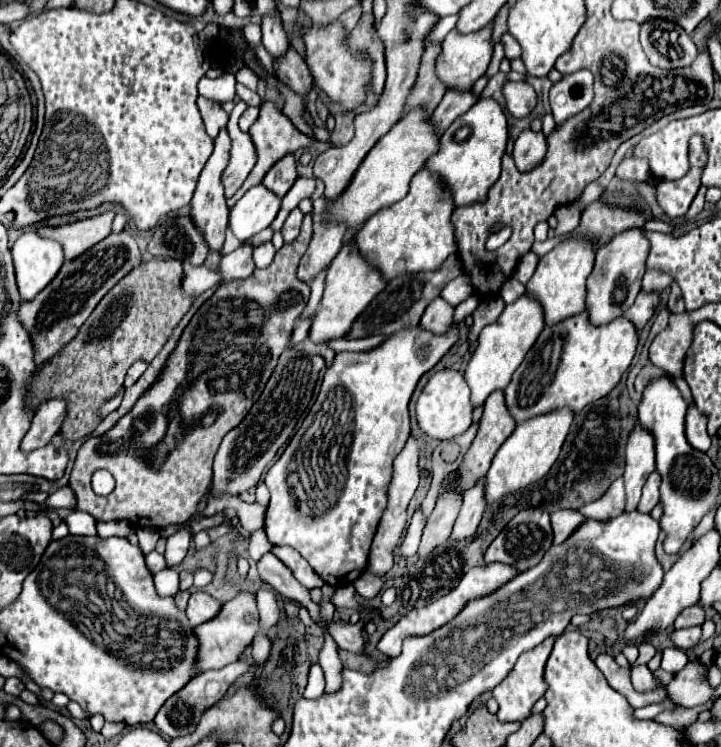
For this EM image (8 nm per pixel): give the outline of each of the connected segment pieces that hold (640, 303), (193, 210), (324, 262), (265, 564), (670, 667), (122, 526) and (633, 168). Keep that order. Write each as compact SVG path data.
M640 292L636 302L624 312L624 318L630 320L636 326L636 330L642 330L646 326L646 322L652 318L656 306L658 306L658 294L656 292L654 294Z
M222 130L218 134L218 138L214 140L214 152L208 158L198 182L196 182L196 190L190 202L190 220L194 222L194 226L202 232L204 242L208 244L208 248L212 252L222 254L222 246L224 246L224 238L226 238L226 228L228 228L228 206L226 206L226 198L224 198L224 190L220 184L220 174L226 168L226 162L230 158L230 138L228 132Z
M314 216L314 236L298 266L298 278L302 282L312 284L312 280L328 268L342 248L344 232L344 226L326 226L324 216Z
M272 552L264 554L260 560L258 560L258 572L260 572L260 578L270 584L276 592L280 592L282 596L286 596L288 600L296 600L300 602L302 606L308 608L310 616L314 620L318 620L318 604L310 600L308 596L308 588L304 588L294 576L292 572L278 560L274 558Z
M675 647L663 649L660 667L667 672L677 673L688 662L687 655L683 650Z
M98 522L98 536L108 538L108 536L130 536L132 526L128 522Z
M628 156L620 162L616 168L616 178L618 180L628 180L628 182L648 182L650 180L650 170L646 166L646 160Z

